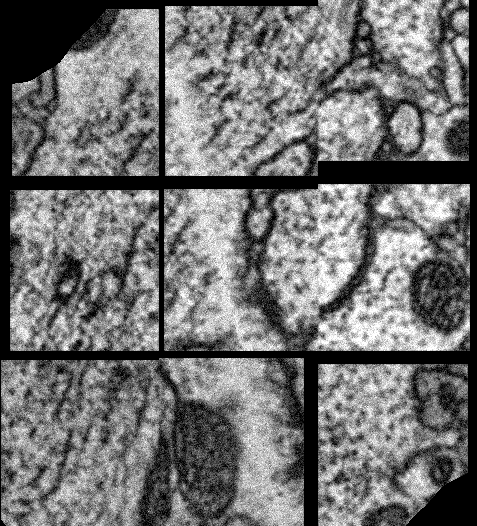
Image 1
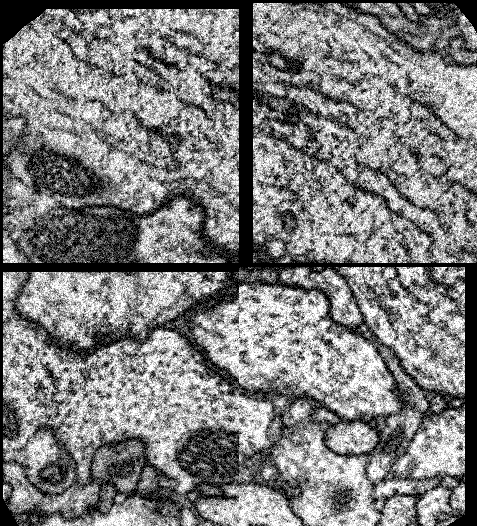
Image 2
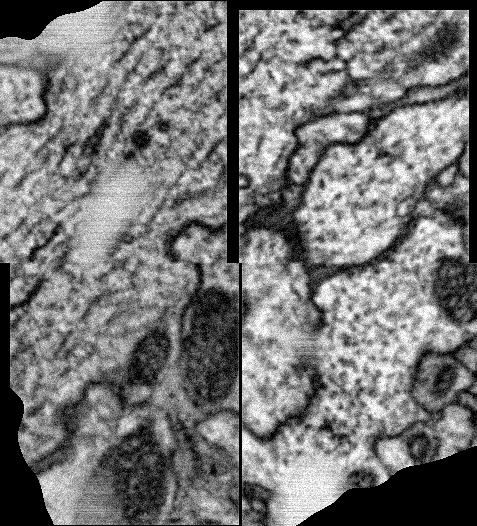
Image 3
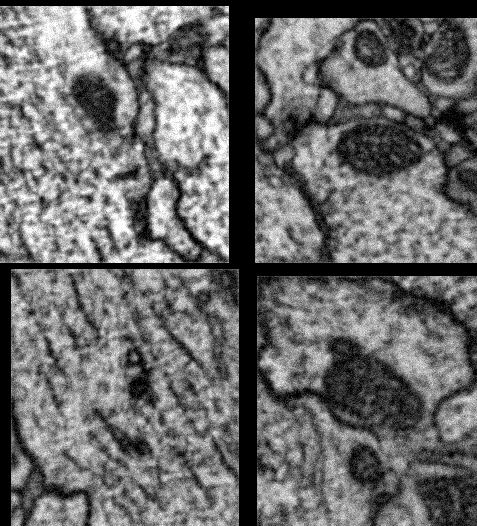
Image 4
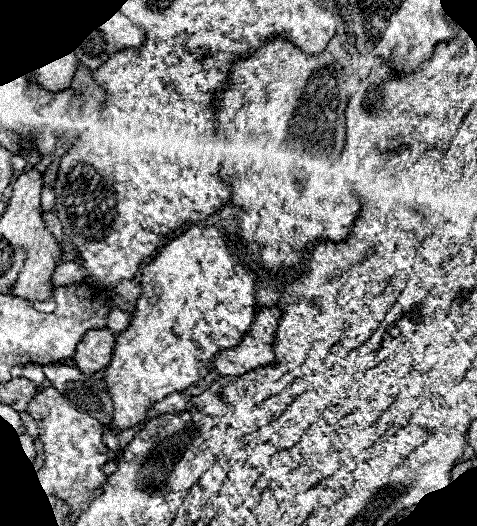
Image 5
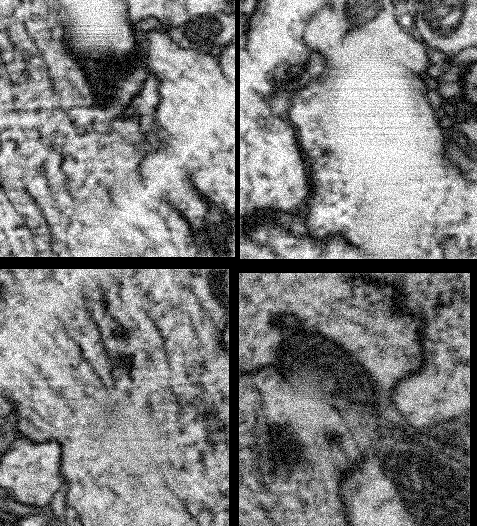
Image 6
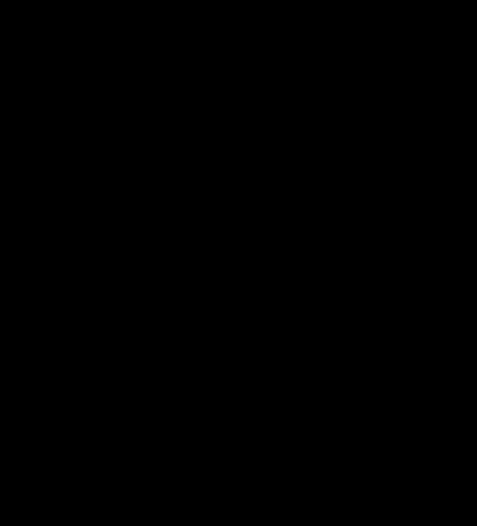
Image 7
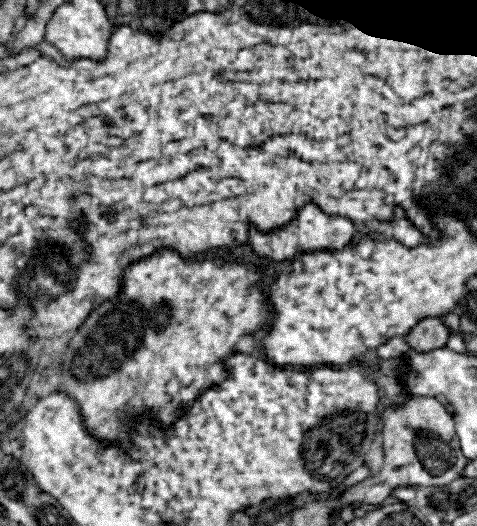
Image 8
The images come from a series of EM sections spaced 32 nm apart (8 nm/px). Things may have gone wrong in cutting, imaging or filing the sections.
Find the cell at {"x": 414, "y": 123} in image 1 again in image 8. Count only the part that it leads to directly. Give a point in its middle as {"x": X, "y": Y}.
{"x": 429, "y": 334}

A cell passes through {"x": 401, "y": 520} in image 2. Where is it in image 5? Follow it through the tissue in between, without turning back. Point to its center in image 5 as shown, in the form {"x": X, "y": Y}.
{"x": 16, "y": 392}

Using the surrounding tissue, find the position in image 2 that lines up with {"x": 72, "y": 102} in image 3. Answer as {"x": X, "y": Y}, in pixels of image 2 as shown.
{"x": 309, "y": 26}

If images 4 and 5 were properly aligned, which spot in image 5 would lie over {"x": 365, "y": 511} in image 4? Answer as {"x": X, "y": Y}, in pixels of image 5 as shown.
{"x": 411, "y": 78}

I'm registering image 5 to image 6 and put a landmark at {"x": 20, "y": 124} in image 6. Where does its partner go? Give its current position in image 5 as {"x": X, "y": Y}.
{"x": 246, "y": 478}

